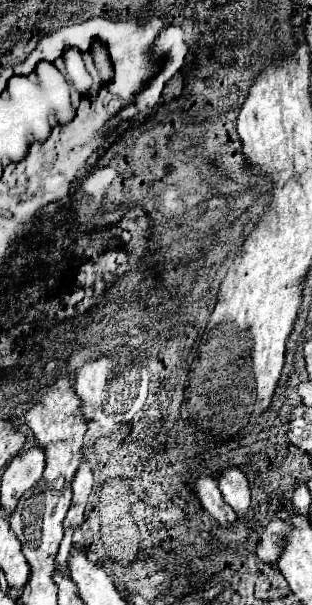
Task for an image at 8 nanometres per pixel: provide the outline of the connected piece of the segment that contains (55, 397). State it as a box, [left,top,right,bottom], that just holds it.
[26,376,86,484]

